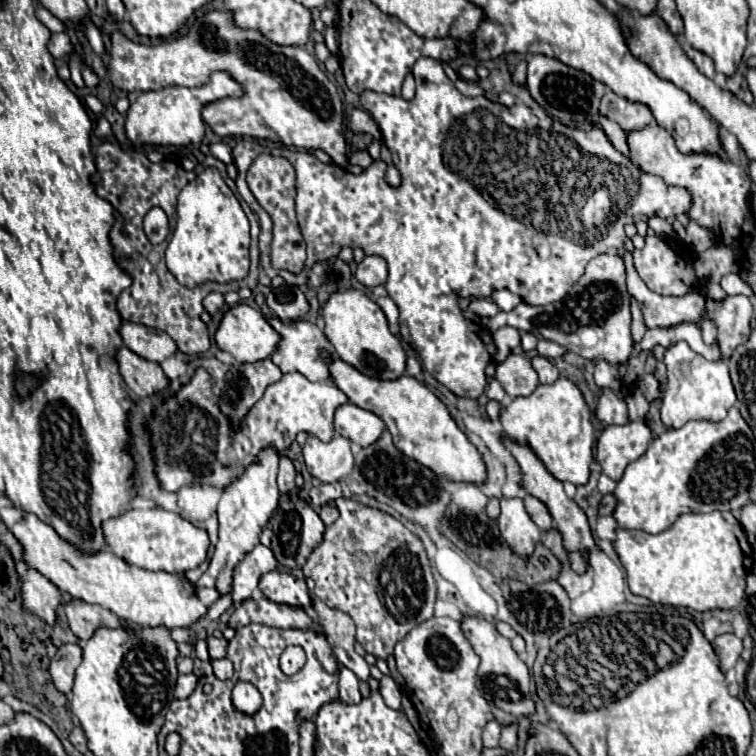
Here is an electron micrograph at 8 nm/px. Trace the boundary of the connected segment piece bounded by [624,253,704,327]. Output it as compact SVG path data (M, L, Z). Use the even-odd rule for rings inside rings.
M624 255L626 263L626 283L630 287L630 295L638 301L644 321L648 327L668 327L674 323L684 323L684 321L696 321L700 319L702 313L702 303L704 295L698 291L690 291L682 297L664 297L646 287L646 283L638 277L632 265L632 255Z

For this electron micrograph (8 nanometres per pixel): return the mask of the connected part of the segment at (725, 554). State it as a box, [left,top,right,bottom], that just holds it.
[614,511,752,613]

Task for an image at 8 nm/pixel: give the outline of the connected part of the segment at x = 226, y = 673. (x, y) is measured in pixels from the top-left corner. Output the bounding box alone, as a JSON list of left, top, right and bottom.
[212,659,232,679]

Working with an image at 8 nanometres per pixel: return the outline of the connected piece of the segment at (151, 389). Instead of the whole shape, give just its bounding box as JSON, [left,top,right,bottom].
[116,347,170,399]

